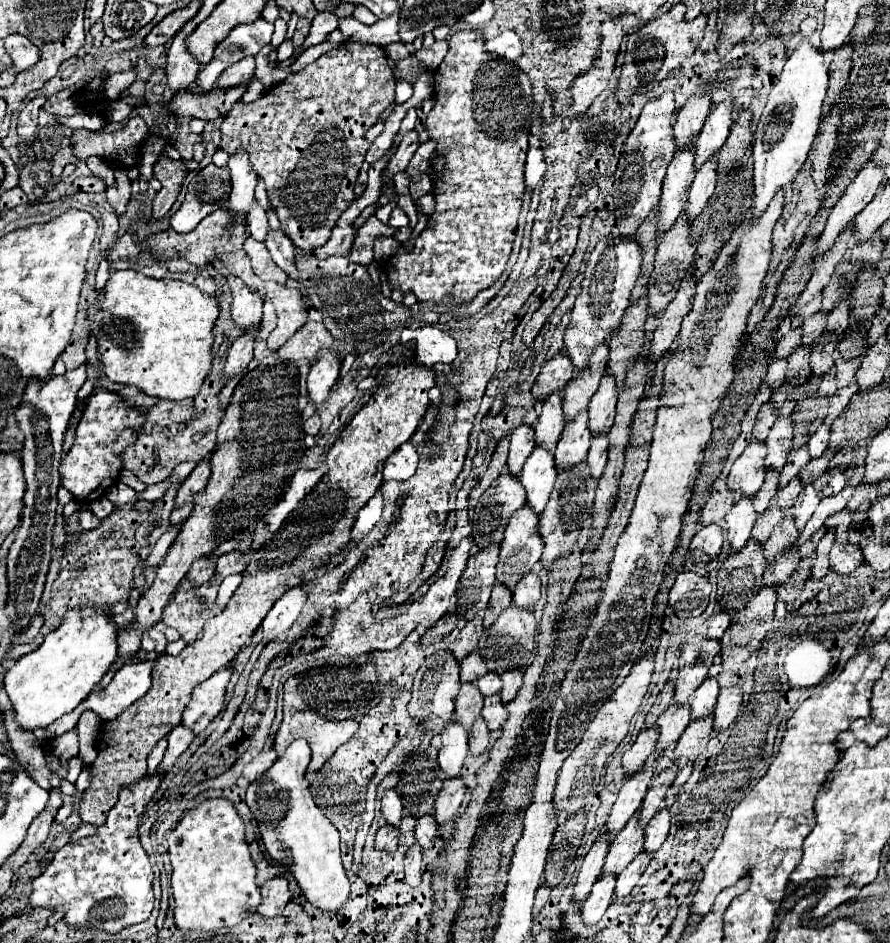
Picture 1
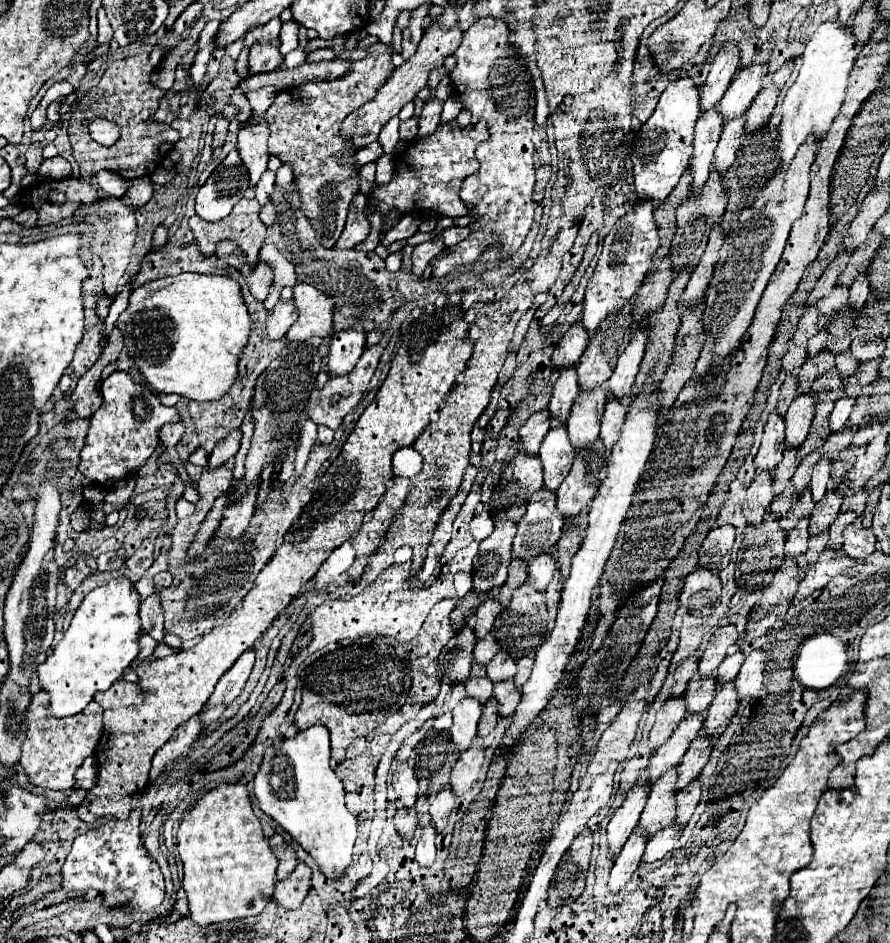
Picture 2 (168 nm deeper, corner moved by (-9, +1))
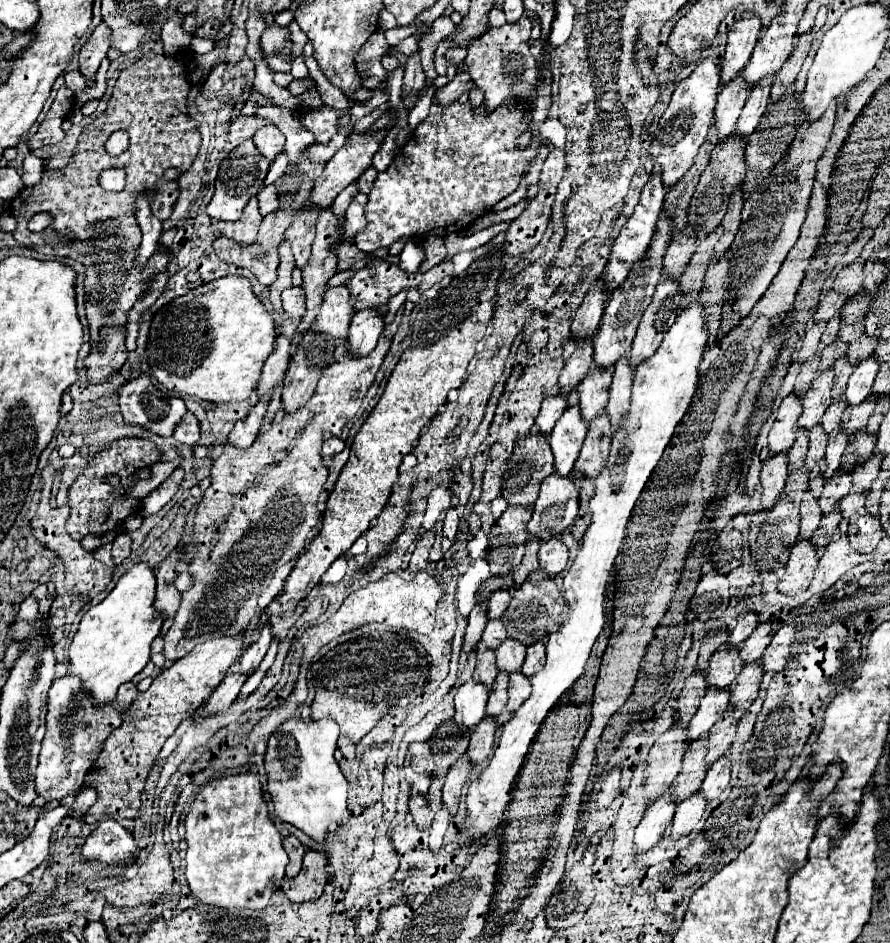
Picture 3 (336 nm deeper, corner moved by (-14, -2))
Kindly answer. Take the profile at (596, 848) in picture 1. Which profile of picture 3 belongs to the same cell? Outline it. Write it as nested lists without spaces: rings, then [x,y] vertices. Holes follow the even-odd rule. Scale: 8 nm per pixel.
[[[677,724],[659,736],[659,740],[649,752],[645,784],[647,798],[657,798],[673,784],[675,776],[679,774],[679,764],[683,760],[683,752],[687,750],[687,746],[687,728],[679,728]]]

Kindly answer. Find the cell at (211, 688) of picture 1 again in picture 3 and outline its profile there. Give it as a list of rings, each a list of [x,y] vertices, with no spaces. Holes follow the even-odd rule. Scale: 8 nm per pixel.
[[[265,624],[265,626],[261,628],[259,638],[257,638],[249,648],[243,650],[243,656],[239,658],[239,660],[241,660],[241,672],[253,672],[253,670],[261,664],[267,648],[269,648],[269,644],[271,644],[271,640],[273,640],[271,626]]]

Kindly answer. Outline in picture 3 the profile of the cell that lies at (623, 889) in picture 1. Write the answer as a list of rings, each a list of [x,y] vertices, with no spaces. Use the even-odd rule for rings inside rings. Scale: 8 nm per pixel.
[[[699,790],[695,794],[691,794],[687,800],[683,800],[675,810],[675,818],[671,824],[671,836],[673,838],[687,836],[697,826],[699,818],[705,812],[705,806],[707,806],[707,800],[703,800],[703,796],[699,796]]]

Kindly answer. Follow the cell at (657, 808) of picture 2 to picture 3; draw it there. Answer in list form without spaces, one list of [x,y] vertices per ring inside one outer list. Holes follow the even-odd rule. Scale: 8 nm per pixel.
[[[707,732],[707,736],[699,736],[699,740],[695,740],[689,746],[689,750],[685,752],[683,768],[673,784],[677,804],[681,800],[685,800],[687,796],[691,796],[703,782],[703,776],[707,774],[707,764],[705,764],[705,754],[707,754],[707,746],[709,746],[707,738],[709,738],[709,732]]]

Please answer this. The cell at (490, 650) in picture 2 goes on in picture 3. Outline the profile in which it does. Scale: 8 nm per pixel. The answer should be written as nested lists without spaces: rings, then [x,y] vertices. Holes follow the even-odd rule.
[[[489,620],[487,626],[485,626],[485,630],[483,630],[483,638],[481,638],[483,644],[487,648],[495,650],[505,638],[507,638],[507,630],[505,630],[503,620]]]

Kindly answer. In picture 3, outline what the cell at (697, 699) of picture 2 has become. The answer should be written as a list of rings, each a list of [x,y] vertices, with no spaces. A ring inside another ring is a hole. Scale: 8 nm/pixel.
[[[723,644],[711,656],[707,682],[715,684],[717,688],[727,688],[741,672],[741,668],[743,668],[743,660],[739,658],[739,648],[727,648],[727,644]]]

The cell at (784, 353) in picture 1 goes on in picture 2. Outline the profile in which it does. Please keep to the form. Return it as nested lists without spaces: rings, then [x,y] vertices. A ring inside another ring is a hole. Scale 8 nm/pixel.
[[[816,306],[806,309],[793,336],[795,345],[802,345],[818,332],[819,310]]]

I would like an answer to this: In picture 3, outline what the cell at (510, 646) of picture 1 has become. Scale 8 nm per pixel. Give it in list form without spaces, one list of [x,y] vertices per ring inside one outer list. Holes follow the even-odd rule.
[[[535,570],[531,572],[531,576],[527,576],[527,580],[515,590],[513,600],[507,608],[507,612],[503,614],[503,622],[507,626],[507,634],[509,638],[521,640],[527,646],[533,642],[547,642],[547,636],[551,634],[553,626],[557,624],[557,618],[561,616],[565,608],[565,600],[561,596],[561,592],[557,590],[557,584],[551,576],[547,576],[543,570]]]

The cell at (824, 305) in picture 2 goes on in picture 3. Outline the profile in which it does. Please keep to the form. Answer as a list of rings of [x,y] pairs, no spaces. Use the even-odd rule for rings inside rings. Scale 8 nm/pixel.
[[[861,257],[856,258],[857,261],[862,261],[862,263],[852,263],[851,265],[843,268],[837,275],[833,290],[837,292],[845,292],[847,296],[855,296],[864,282],[864,259]]]

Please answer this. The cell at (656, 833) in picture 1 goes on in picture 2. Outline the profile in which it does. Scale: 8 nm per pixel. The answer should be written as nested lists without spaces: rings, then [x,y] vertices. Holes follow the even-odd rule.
[[[692,781],[690,785],[686,785],[678,795],[676,795],[676,801],[678,801],[678,809],[676,809],[676,819],[678,825],[686,825],[688,819],[692,817],[694,813],[694,807],[698,805],[700,801],[700,783],[698,781]]]

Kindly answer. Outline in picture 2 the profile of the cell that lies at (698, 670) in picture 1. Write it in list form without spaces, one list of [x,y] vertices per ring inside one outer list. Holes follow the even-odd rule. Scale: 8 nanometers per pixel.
[[[734,625],[728,627],[720,627],[710,639],[706,649],[702,651],[700,659],[698,659],[698,673],[700,675],[712,675],[718,665],[726,659],[728,647],[734,645],[738,641],[738,631]]]

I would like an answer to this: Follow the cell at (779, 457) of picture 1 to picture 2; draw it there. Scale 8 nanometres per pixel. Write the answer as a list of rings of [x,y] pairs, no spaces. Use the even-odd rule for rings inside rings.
[[[806,393],[798,395],[788,407],[784,421],[786,421],[786,445],[790,449],[798,449],[804,443],[814,417],[814,405],[816,401]]]

